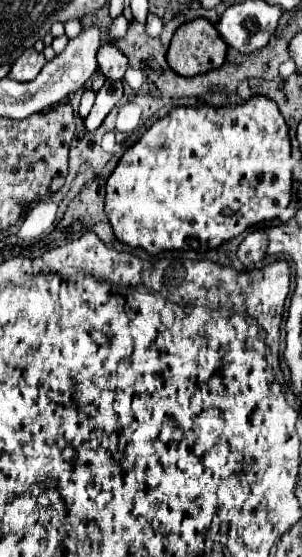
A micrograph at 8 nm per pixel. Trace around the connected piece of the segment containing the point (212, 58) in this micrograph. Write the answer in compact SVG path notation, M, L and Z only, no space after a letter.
M193 19L175 31L167 51L167 63L175 73L193 77L219 67L225 61L225 53L227 45L213 23Z

